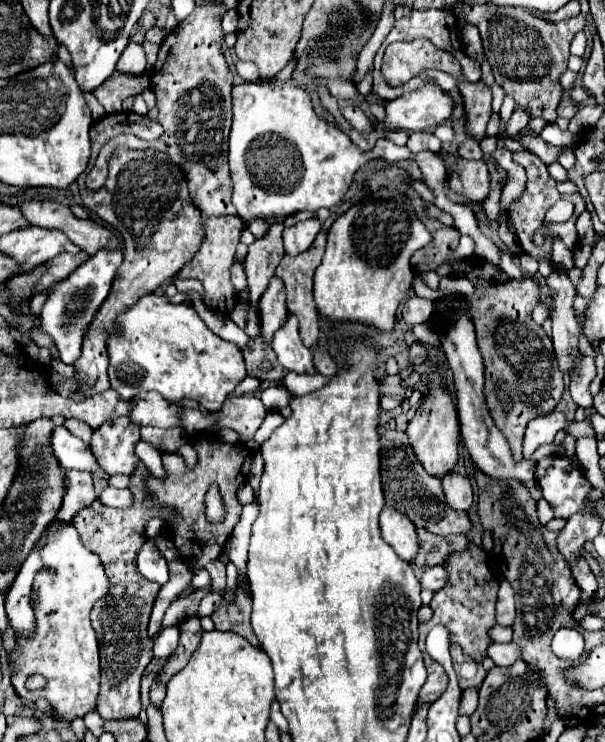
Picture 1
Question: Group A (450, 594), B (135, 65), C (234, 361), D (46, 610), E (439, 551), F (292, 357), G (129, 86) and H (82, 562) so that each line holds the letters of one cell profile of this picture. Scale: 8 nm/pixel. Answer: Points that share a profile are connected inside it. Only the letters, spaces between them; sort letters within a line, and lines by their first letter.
A
B
C
D H
E
F
G

